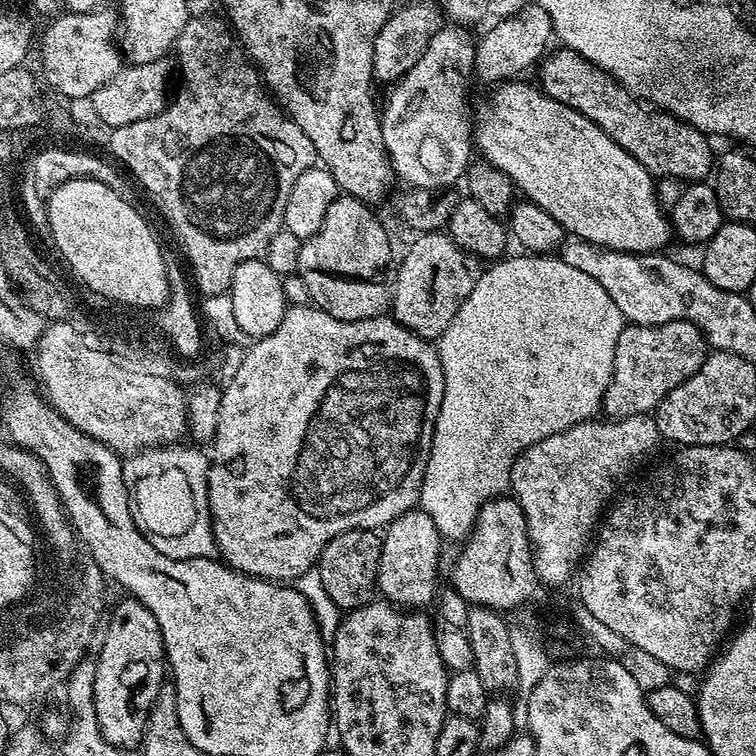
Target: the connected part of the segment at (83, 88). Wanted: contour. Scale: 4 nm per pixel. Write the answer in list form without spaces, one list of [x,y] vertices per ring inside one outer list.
[[[110,9],[59,15],[44,34],[42,66],[49,84],[65,99],[91,97],[94,90],[110,81],[122,70],[118,47],[119,17]]]

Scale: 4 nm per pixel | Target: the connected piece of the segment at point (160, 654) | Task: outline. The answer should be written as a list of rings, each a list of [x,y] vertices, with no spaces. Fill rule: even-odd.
[[[123,598],[116,605],[111,605],[112,617],[107,617],[108,629],[103,629],[104,641],[100,644],[100,656],[95,657],[96,673],[94,674],[94,714],[101,736],[106,742],[121,750],[135,749],[143,741],[144,727],[148,721],[150,710],[160,693],[161,684],[166,680],[166,657],[162,634],[158,630],[158,618],[142,606],[142,602],[131,598]]]

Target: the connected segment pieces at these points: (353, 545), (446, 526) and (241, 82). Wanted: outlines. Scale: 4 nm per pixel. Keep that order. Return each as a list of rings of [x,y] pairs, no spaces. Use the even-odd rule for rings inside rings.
[[[355,528],[326,542],[318,561],[318,569],[321,572],[323,589],[341,610],[361,608],[363,604],[373,603],[378,592],[376,575],[380,561],[380,541],[381,537],[373,529]]]
[[[523,254],[501,258],[488,268],[481,271],[476,277],[476,285],[470,290],[470,294],[462,302],[458,314],[446,326],[446,330],[438,341],[438,351],[442,362],[442,374],[444,375],[444,397],[442,406],[438,410],[436,429],[432,435],[430,446],[430,458],[426,462],[426,474],[422,478],[422,490],[420,491],[419,507],[430,518],[434,518],[434,526],[438,526],[441,537],[445,541],[463,541],[472,535],[472,527],[480,509],[490,500],[503,497],[509,491],[512,483],[512,467],[516,459],[530,446],[542,442],[542,438],[550,438],[562,430],[566,430],[575,424],[581,424],[584,420],[593,419],[601,411],[604,403],[604,391],[610,386],[612,367],[614,366],[614,346],[618,346],[618,334],[626,327],[626,321],[622,313],[614,304],[606,290],[598,281],[590,278],[581,270],[568,266],[552,254]]]
[[[223,15],[189,16],[186,26],[182,26],[182,34],[176,39],[174,48],[177,53],[180,51],[178,76],[179,79],[180,76],[184,79],[180,84],[180,89],[177,92],[175,89],[174,95],[165,103],[164,109],[157,116],[142,118],[142,122],[130,122],[121,128],[111,129],[107,133],[108,148],[136,175],[135,183],[140,188],[144,187],[152,195],[157,210],[168,219],[168,224],[172,227],[177,242],[184,247],[184,252],[188,255],[192,276],[196,279],[197,286],[200,287],[200,296],[205,298],[227,293],[232,287],[234,270],[238,270],[238,266],[242,262],[267,257],[270,238],[274,238],[274,234],[278,234],[284,226],[286,198],[290,198],[290,186],[294,186],[298,174],[302,174],[307,168],[313,167],[317,163],[318,157],[310,138],[306,138],[306,134],[302,134],[302,130],[297,124],[286,115],[284,109],[279,107],[277,101],[266,91],[257,65],[252,63],[248,53],[244,51],[243,44],[240,43],[235,31]]]

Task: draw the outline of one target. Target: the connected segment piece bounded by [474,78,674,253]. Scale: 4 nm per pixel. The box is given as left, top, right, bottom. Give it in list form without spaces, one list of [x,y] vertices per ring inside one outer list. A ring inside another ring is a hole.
[[[520,78],[509,80],[491,89],[492,97],[481,106],[480,113],[474,116],[475,151],[483,159],[487,160],[488,163],[498,166],[498,170],[502,170],[502,174],[509,176],[512,179],[512,183],[516,185],[517,189],[523,195],[524,192],[528,195],[525,197],[531,203],[536,204],[542,210],[546,210],[546,214],[550,214],[550,218],[554,218],[559,222],[564,228],[565,233],[571,234],[575,239],[585,240],[586,243],[594,244],[599,248],[607,248],[620,252],[659,253],[661,250],[667,249],[668,239],[673,239],[674,233],[665,209],[660,206],[658,188],[654,183],[652,173],[647,172],[630,154],[626,154],[626,150],[619,148],[598,125],[590,122],[590,118],[586,118],[578,110],[574,110],[554,98],[550,98],[544,92],[543,88],[537,86],[535,83],[532,83],[533,85],[523,84],[522,81],[523,79]]]

